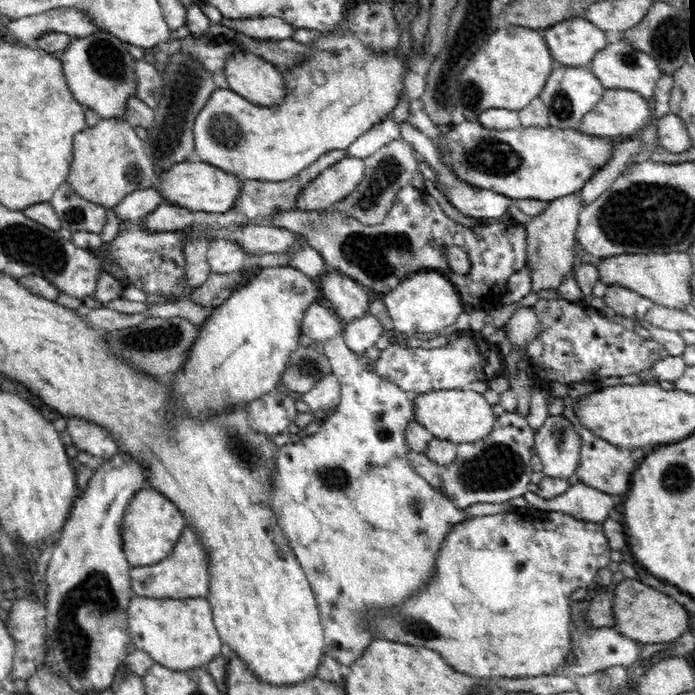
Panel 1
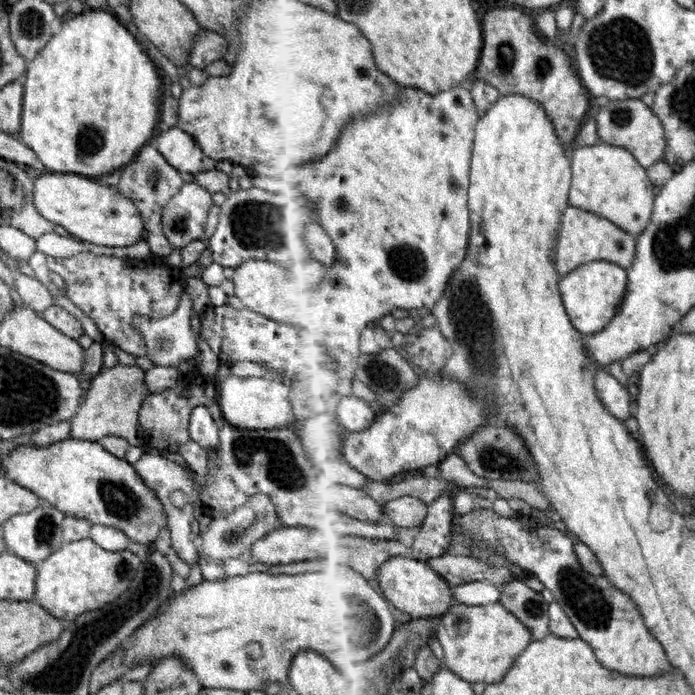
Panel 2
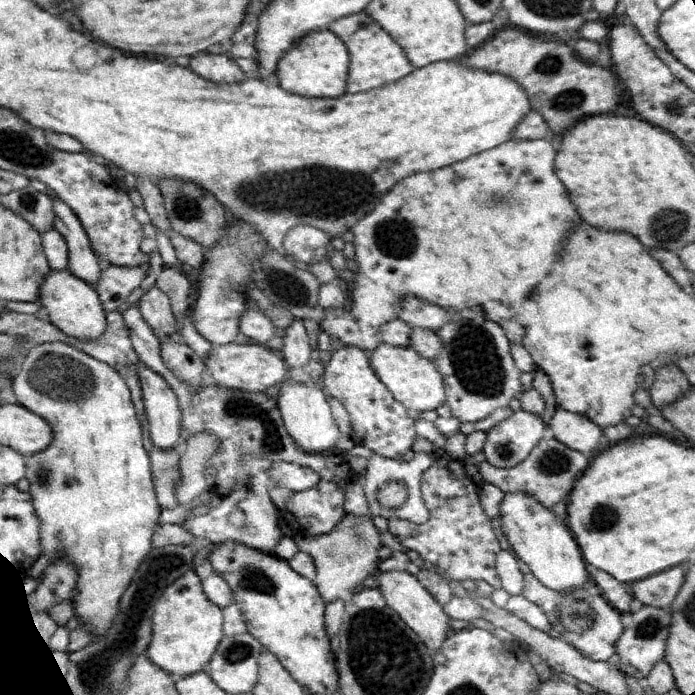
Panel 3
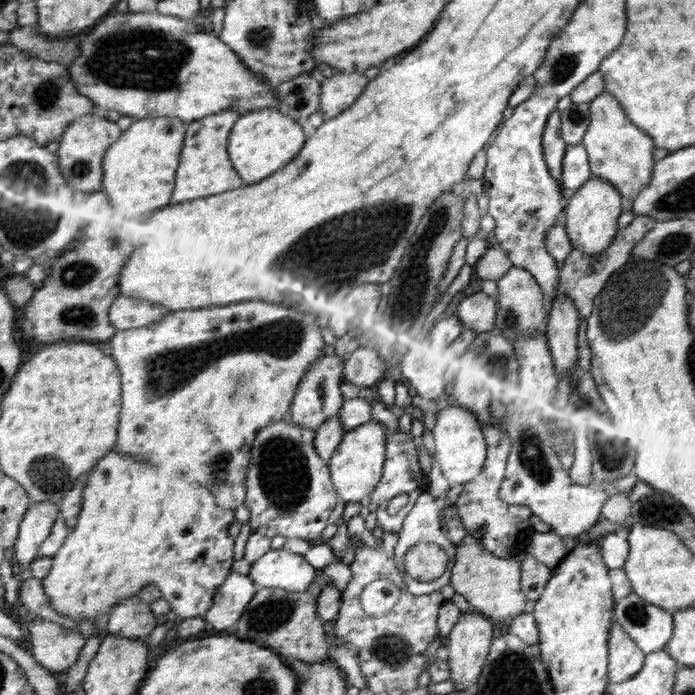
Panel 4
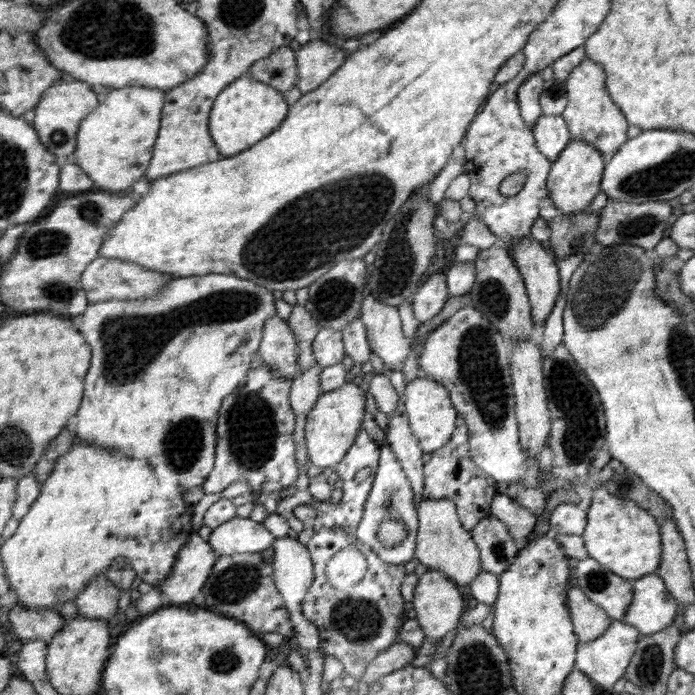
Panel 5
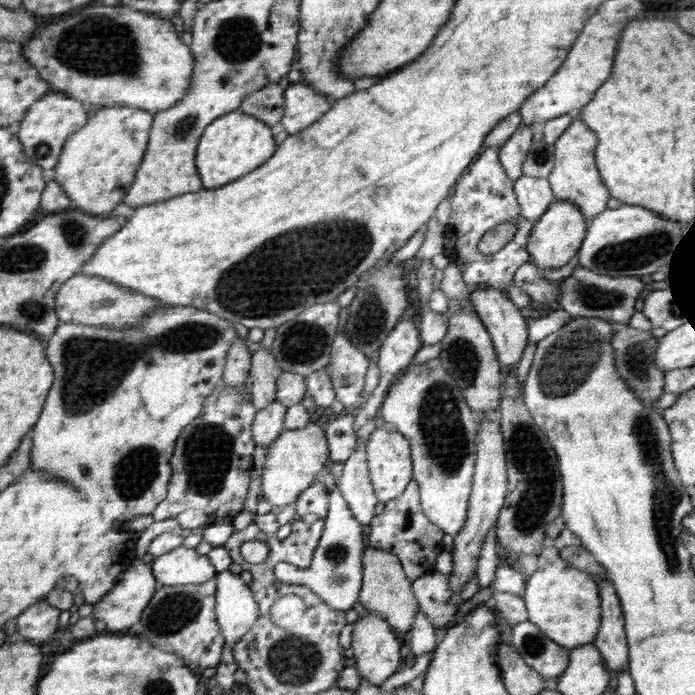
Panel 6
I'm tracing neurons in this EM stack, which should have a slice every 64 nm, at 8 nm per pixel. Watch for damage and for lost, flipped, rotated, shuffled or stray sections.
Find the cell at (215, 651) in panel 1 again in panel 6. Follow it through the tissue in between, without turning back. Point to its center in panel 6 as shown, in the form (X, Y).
(100, 164)

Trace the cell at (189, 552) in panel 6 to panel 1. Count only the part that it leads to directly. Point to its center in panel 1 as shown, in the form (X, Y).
(558, 443)

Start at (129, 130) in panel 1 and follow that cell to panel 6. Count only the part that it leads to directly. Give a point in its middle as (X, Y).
(576, 179)

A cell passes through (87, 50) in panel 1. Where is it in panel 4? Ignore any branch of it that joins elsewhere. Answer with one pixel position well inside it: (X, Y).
(689, 183)

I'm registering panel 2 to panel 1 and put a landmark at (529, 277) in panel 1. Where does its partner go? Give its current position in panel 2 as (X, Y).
(144, 382)

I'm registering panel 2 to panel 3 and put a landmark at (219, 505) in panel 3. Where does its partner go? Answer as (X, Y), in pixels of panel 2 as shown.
(194, 513)

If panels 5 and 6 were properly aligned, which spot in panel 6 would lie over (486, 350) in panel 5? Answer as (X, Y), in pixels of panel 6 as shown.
(448, 406)

